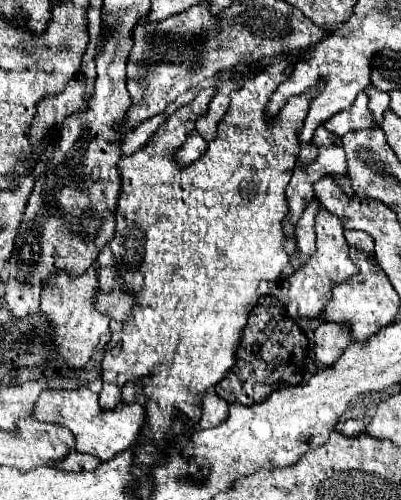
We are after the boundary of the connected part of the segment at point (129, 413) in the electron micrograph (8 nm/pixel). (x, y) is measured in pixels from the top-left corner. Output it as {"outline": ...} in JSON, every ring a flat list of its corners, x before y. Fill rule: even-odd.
{"outline":[[82,386,74,390,56,390,56,388,42,390,38,396,38,402,34,404,32,416,40,422,52,422,52,424,68,428,74,434,76,452,92,454,100,458,102,462,106,462,114,458,116,454,120,454,122,450,130,448,134,440,138,440,140,430,146,420,146,410,138,402,128,404,128,406,120,404,114,410,102,410,98,406,98,396,90,388]]}

